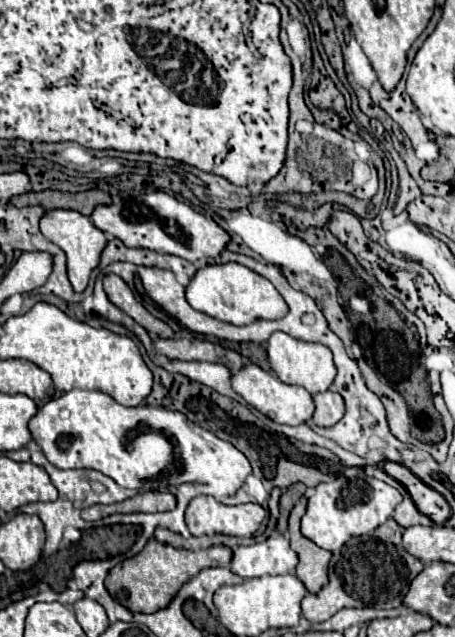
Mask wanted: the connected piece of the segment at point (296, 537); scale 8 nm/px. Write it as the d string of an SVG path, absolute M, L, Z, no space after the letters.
M302 497L294 509L290 511L288 519L288 533L290 533L290 547L298 553L298 565L296 565L296 577L304 583L304 587L310 593L316 593L326 585L326 567L330 561L330 551L320 549L312 541L308 541L300 533L300 517L306 511L306 499Z

